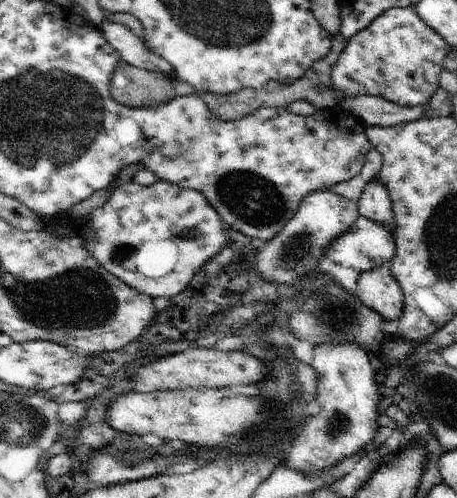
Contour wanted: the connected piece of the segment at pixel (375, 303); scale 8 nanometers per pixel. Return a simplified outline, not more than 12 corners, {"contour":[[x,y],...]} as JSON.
{"contour":[[391,269],[361,272],[355,294],[383,320],[399,319],[404,294]]}

